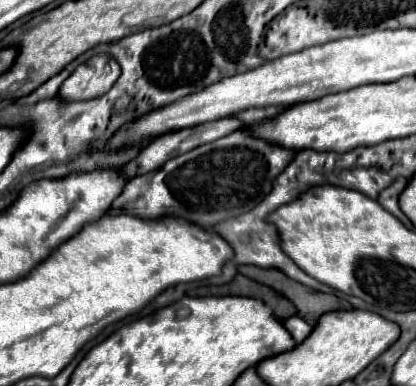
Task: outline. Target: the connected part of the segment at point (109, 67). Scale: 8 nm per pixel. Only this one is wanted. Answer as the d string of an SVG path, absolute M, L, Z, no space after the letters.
M106 54L92 56L80 64L72 76L60 86L58 98L64 102L92 100L106 94L120 74L120 66Z

